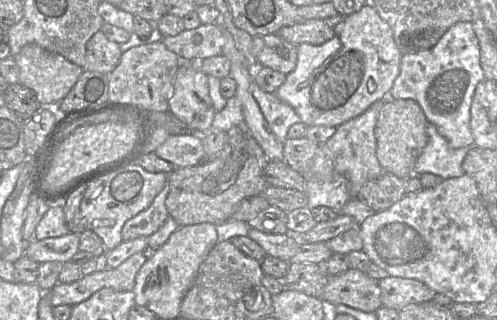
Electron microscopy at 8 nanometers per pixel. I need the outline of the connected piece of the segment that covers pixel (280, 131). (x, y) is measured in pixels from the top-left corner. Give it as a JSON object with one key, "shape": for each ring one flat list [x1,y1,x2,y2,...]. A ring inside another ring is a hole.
{"shape":[[255,81,252,94,270,130,280,142,284,143,288,129,293,124,301,122,300,117,290,105,279,100,275,93,261,90]]}

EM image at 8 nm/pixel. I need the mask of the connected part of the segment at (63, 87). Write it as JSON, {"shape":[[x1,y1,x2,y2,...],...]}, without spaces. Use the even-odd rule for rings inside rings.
{"shape":[[35,43,23,46,13,59,19,67,19,83,35,93,40,105,59,103,69,93,83,72,81,67,68,61,65,57,49,52]]}

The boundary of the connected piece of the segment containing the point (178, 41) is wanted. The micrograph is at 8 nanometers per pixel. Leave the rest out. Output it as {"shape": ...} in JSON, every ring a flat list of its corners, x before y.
{"shape":[[218,23,201,24,175,36,165,36,163,44,178,57,192,62,220,55,224,44,221,26]]}

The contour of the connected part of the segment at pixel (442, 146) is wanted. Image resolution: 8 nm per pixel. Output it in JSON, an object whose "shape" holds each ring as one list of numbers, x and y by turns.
{"shape":[[429,123,426,132,428,142,415,163,414,175,431,173,443,180,463,176,462,163,472,146,452,148,435,126]]}

